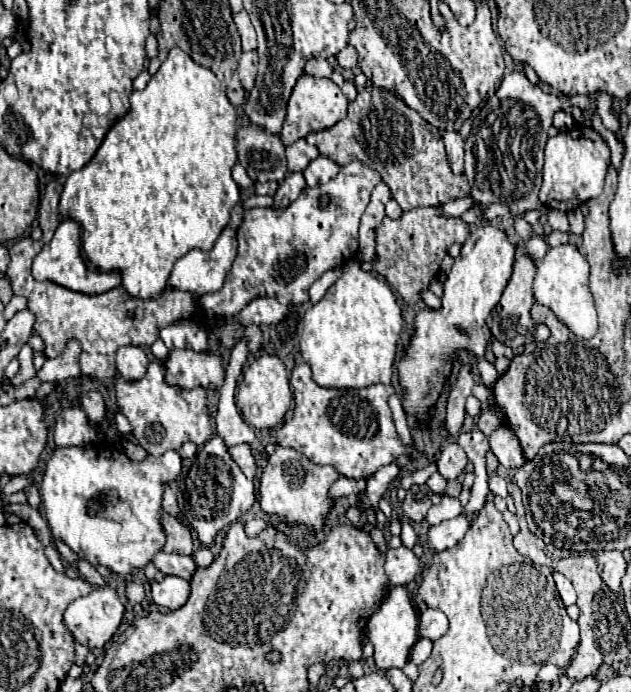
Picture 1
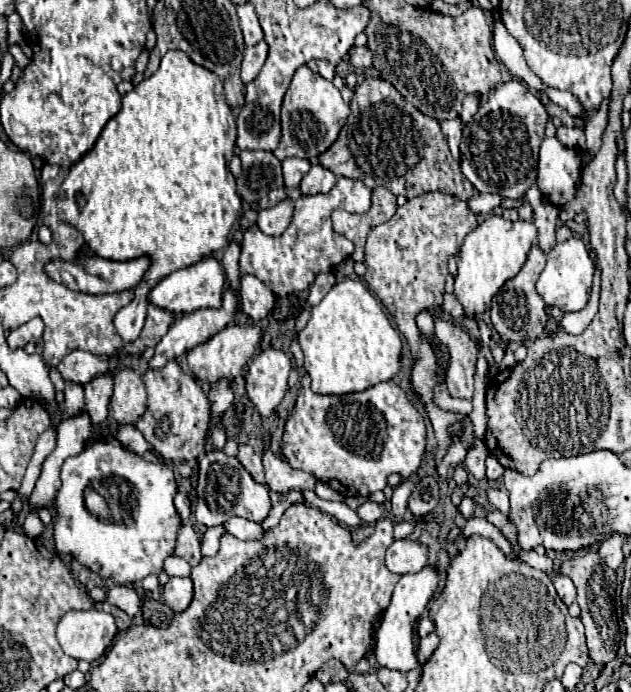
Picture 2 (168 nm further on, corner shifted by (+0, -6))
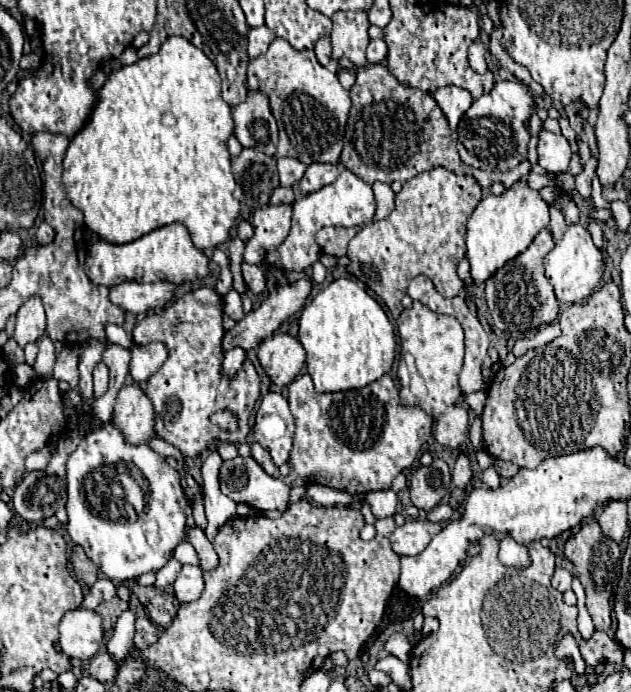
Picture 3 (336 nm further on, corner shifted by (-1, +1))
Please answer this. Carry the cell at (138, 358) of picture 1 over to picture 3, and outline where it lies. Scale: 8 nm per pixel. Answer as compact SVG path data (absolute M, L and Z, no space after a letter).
M138 383L124 385L118 391L112 423L130 443L146 443L154 437L154 409Z

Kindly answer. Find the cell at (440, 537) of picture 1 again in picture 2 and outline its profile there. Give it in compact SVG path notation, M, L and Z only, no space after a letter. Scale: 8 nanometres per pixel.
M469 518L463 530L453 528L453 530L449 532L449 540L455 542L455 540L459 540L461 534L463 534L465 538L469 538L469 536L473 536L473 534L479 534L479 536L483 536L483 538L489 538L489 540L493 540L493 542L499 546L499 550L501 550L507 558L515 558L515 550L513 550L513 546L511 546L511 542L505 538L505 534L503 534L497 526L493 526L491 522L487 522L485 518Z

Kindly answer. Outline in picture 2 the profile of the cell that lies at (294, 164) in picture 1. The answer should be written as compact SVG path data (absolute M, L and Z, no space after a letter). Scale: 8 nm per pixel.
M287 158L281 162L283 164L283 178L285 178L285 188L297 188L301 178L309 172L311 164L303 158Z

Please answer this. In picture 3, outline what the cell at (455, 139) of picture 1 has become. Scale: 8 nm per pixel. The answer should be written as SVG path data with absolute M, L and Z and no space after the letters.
M454 85L446 87L446 89L436 89L434 99L438 103L438 107L442 109L442 113L446 115L450 129L456 129L460 117L468 111L468 107L472 105L472 97L468 91L458 89Z

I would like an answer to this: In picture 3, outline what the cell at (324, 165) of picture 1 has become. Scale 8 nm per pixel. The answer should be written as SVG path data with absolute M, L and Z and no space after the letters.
M312 163L308 165L302 181L300 181L300 189L302 193L314 193L318 191L320 187L324 185L330 185L332 181L336 181L340 169L338 165L332 165L332 163Z

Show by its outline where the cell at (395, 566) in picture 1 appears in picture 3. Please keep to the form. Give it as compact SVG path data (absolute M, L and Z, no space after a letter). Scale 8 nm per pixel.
M408 521L402 527L396 527L396 531L390 535L390 545L396 555L408 555L414 557L422 553L430 539L440 533L442 525L432 521Z

